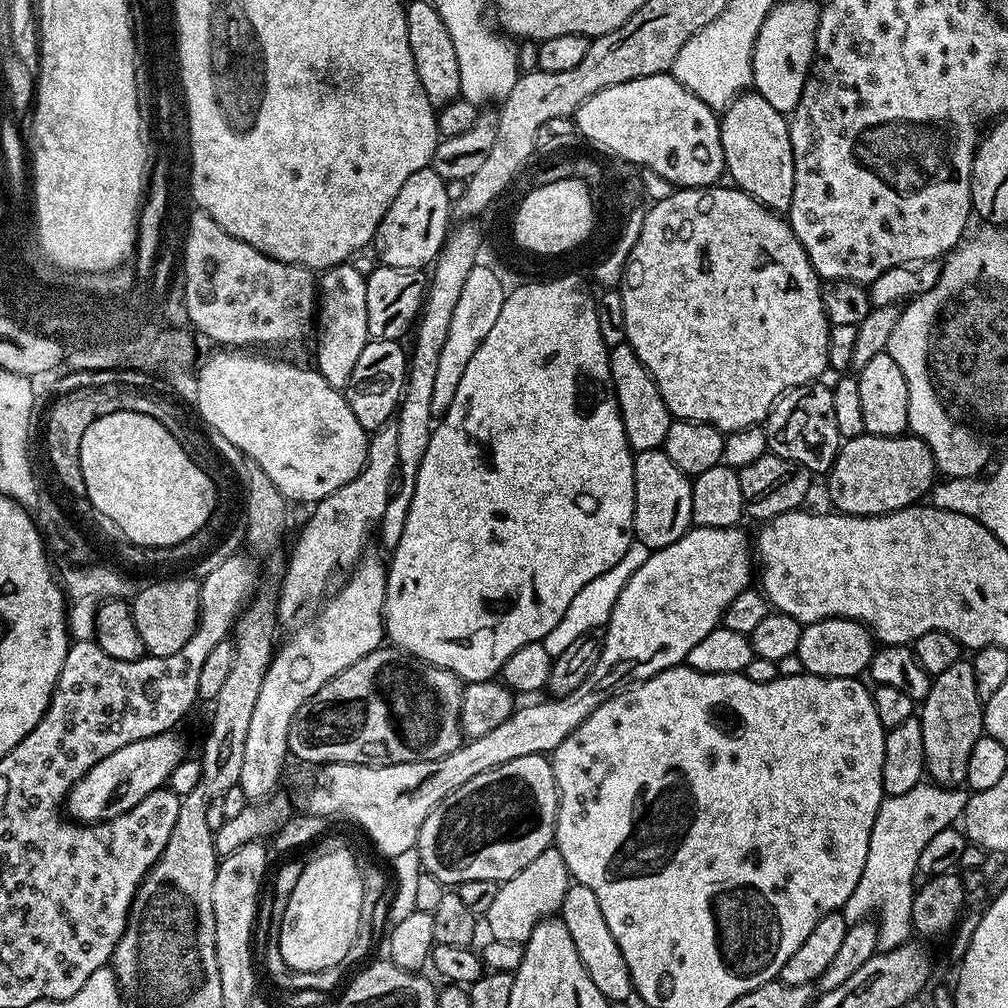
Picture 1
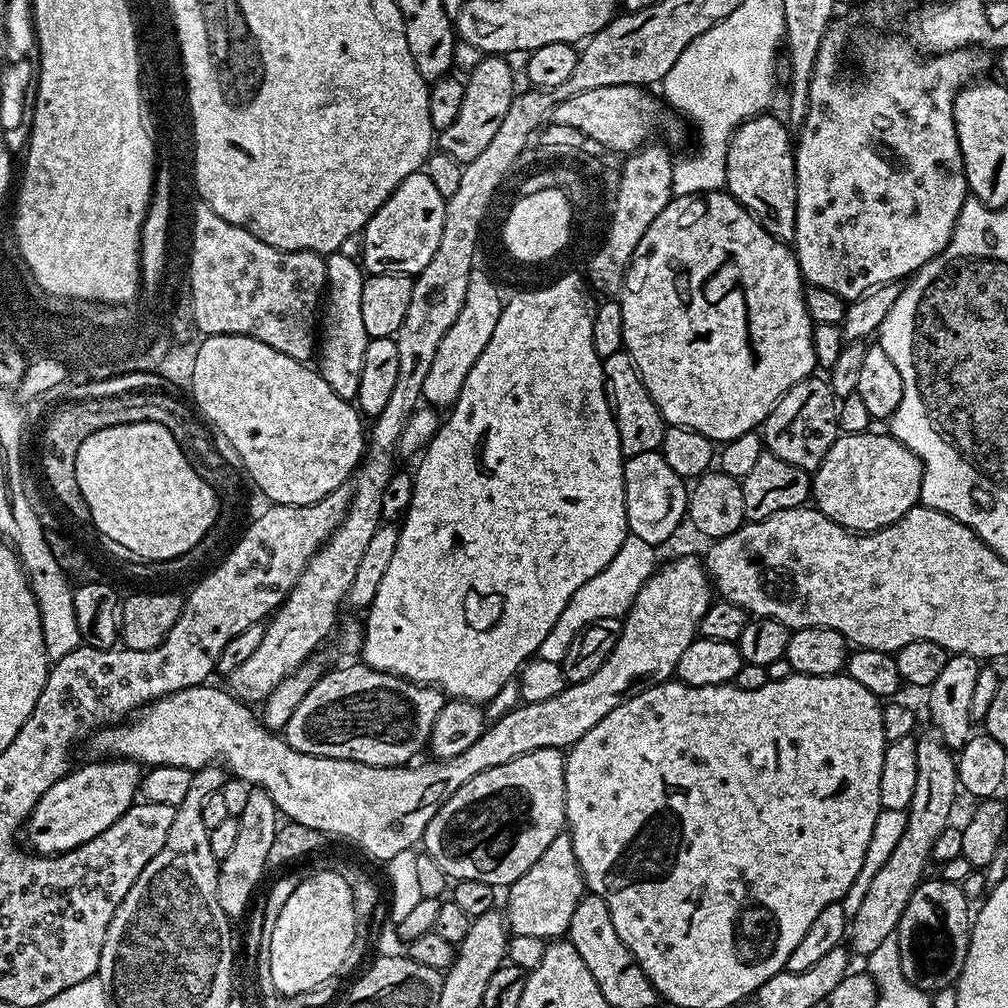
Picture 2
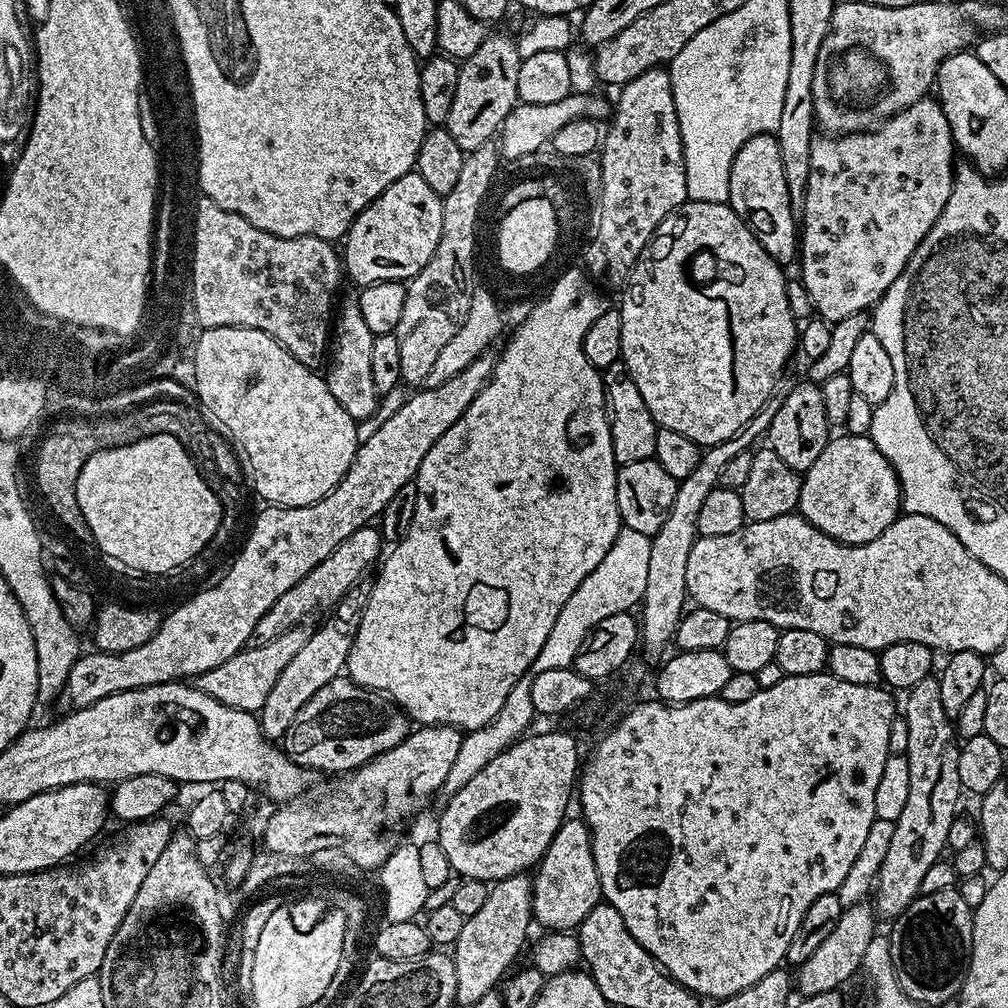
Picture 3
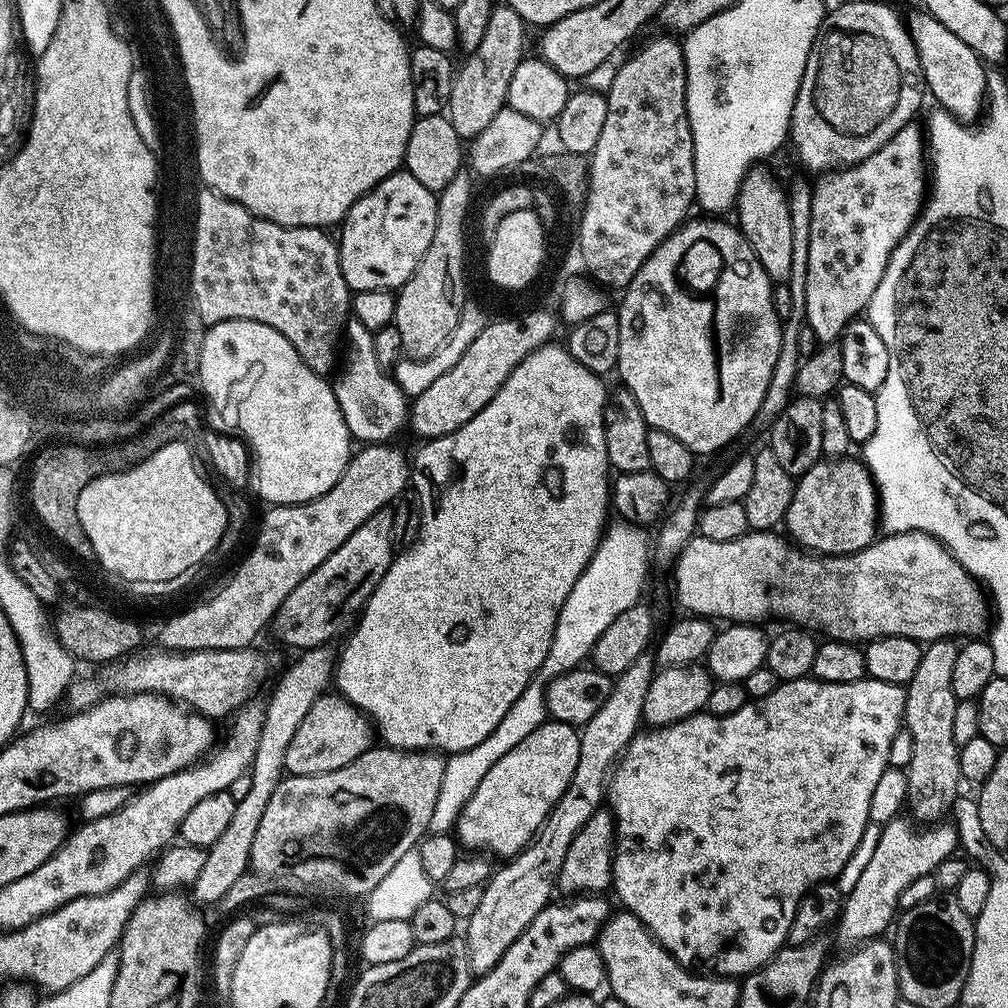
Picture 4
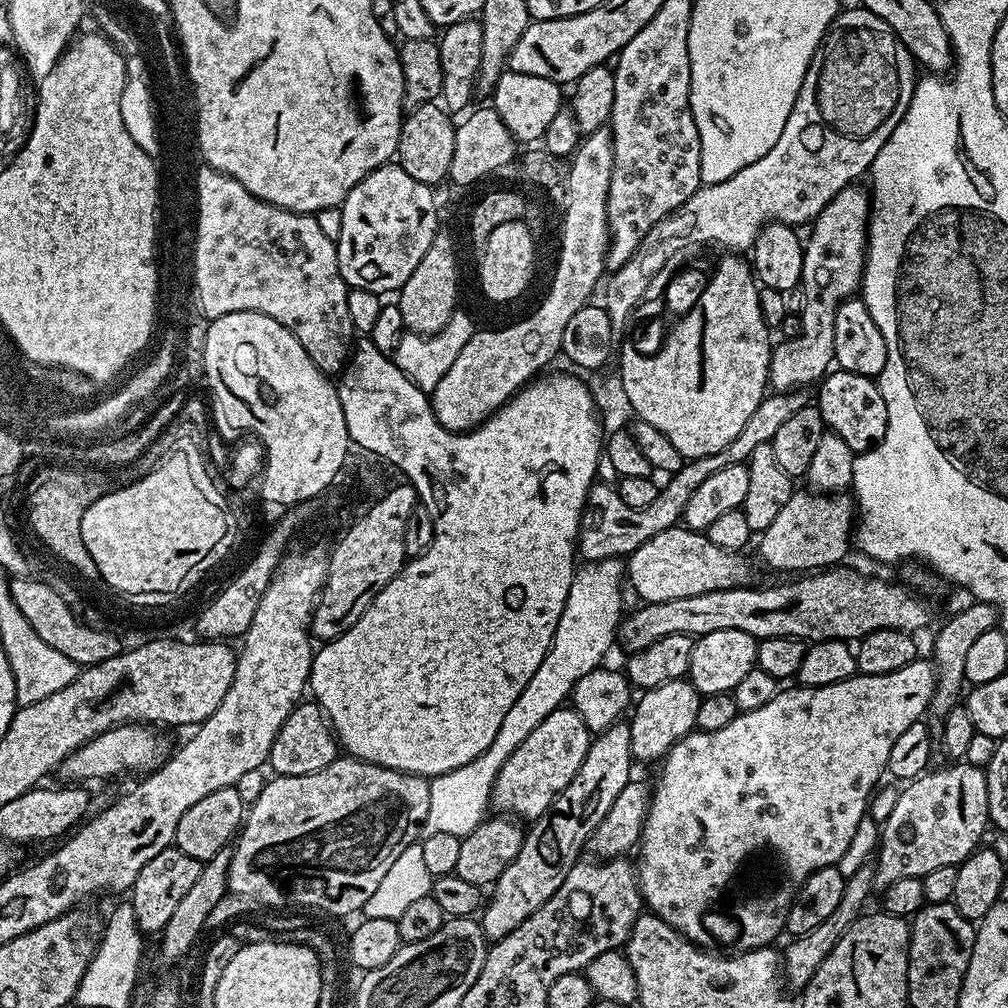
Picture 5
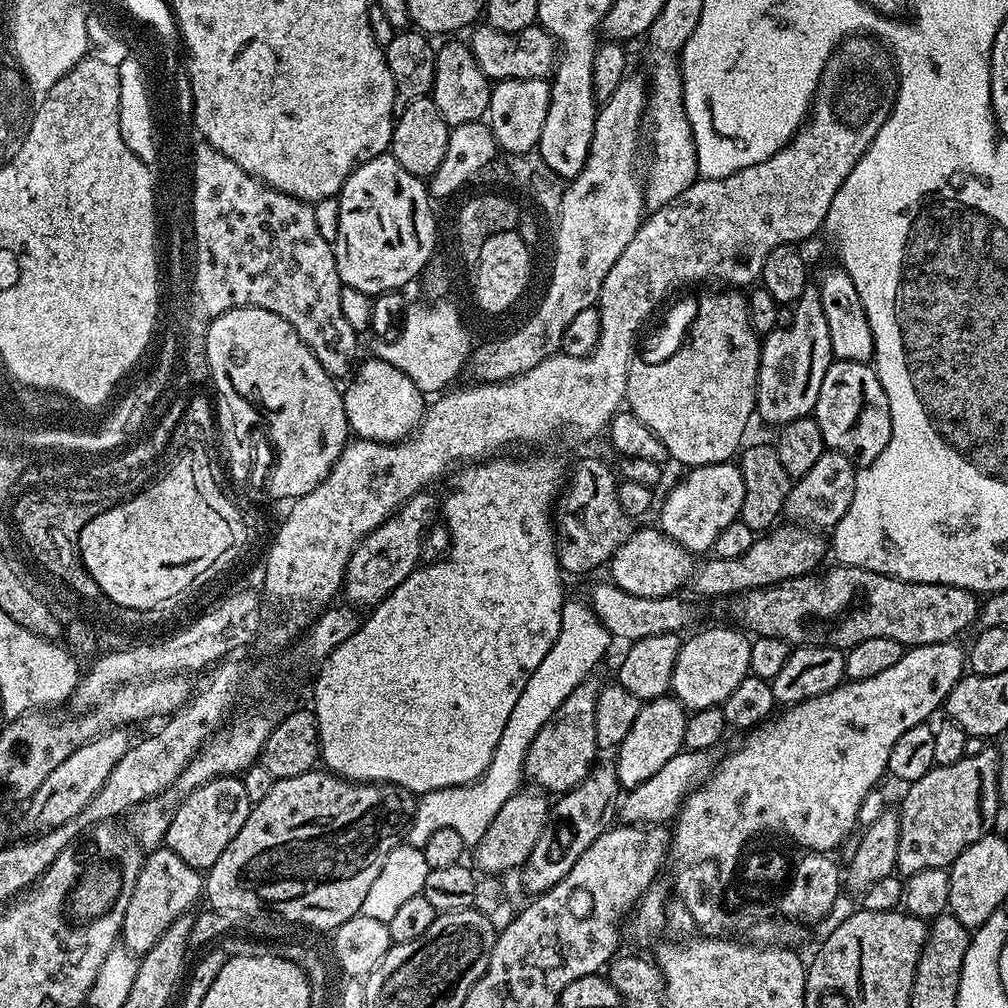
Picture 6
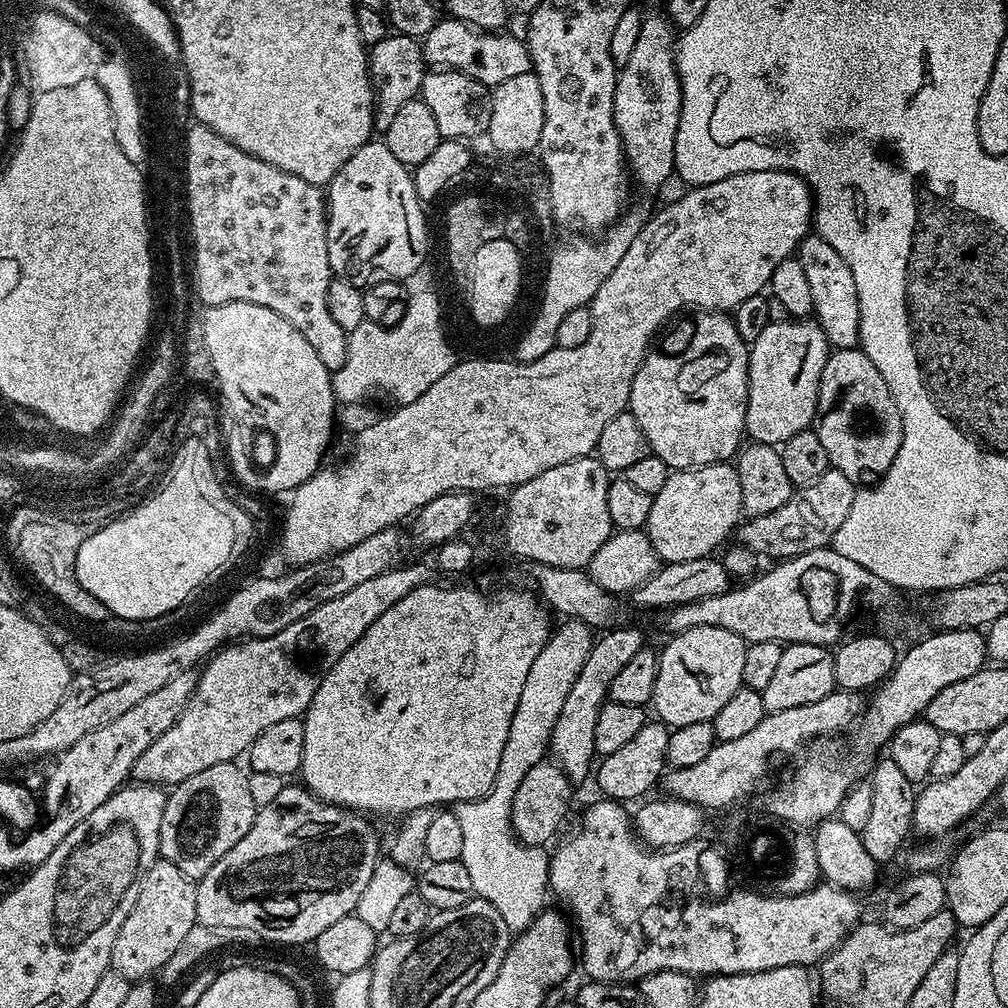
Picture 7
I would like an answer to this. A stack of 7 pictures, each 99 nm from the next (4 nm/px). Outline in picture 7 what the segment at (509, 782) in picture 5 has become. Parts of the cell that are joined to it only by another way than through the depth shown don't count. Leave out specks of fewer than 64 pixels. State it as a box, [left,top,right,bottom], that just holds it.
[551,626,646,786]

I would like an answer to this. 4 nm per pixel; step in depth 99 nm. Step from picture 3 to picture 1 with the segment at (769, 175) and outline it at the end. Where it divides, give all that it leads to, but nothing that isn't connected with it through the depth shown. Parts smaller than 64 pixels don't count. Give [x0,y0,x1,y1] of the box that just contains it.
[720,90,794,214]

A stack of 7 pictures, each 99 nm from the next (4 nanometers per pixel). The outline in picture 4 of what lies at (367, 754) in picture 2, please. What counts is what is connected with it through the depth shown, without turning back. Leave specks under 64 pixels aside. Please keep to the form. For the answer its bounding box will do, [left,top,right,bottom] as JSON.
[284,694,374,776]

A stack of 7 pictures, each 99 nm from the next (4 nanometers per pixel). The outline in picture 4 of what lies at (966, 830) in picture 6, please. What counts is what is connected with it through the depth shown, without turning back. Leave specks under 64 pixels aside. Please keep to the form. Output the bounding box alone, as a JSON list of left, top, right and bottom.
[834,814,960,950]

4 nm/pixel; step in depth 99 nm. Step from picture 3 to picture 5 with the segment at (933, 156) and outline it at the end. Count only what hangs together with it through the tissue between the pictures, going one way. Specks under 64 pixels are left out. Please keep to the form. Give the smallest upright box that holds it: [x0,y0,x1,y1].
[768,186,870,392]

